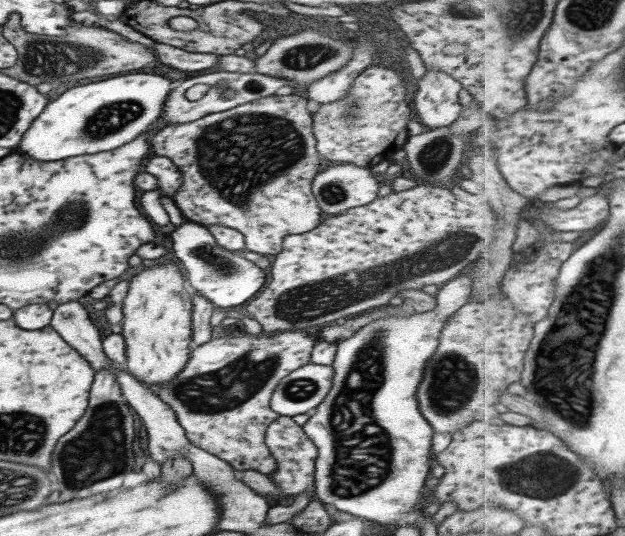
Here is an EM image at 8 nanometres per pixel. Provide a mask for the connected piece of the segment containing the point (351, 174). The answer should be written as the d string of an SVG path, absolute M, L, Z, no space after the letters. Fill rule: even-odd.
M333 163L313 177L311 192L324 217L338 215L351 207L370 203L376 198L379 185L380 183L370 173L369 167L358 167L348 163Z

